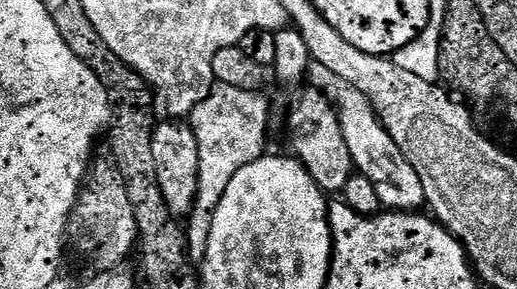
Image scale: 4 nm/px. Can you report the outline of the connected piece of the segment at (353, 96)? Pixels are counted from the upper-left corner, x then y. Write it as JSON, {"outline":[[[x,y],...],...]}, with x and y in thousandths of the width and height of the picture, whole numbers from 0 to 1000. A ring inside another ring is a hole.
{"outline":[[[607,208],[598,215],[594,280],[600,298],[605,291],[615,308],[607,308],[615,325],[627,329],[648,367],[685,567],[702,609],[718,619],[725,661],[733,661],[739,713],[752,730],[812,727],[816,720],[812,709],[824,706],[818,619],[810,619],[810,592],[795,578],[772,495],[764,495],[764,481],[756,481],[756,467],[745,450],[710,329],[702,329],[702,315],[694,315],[689,301],[679,301],[671,273],[656,273],[656,260],[648,260],[648,246],[638,246],[634,232],[625,232],[625,218]]]}

